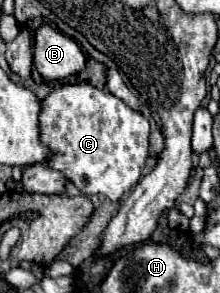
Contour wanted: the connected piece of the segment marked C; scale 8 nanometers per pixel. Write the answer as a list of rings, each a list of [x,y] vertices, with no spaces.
[[[88,82],[54,86],[52,92],[44,100],[40,100],[38,130],[40,142],[46,144],[50,150],[48,162],[44,162],[44,166],[62,172],[86,196],[104,194],[110,200],[120,200],[120,196],[126,194],[140,180],[142,168],[148,158],[150,122],[140,112],[132,110],[120,98],[106,90],[100,90]]]

